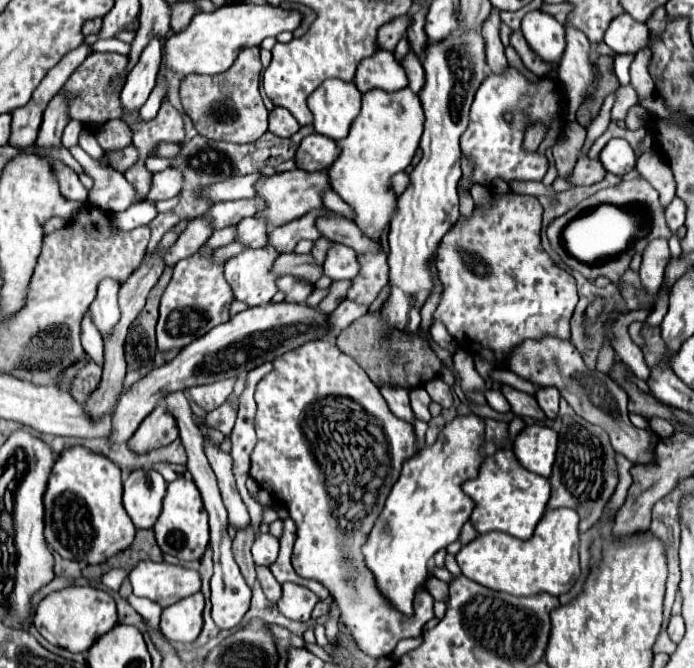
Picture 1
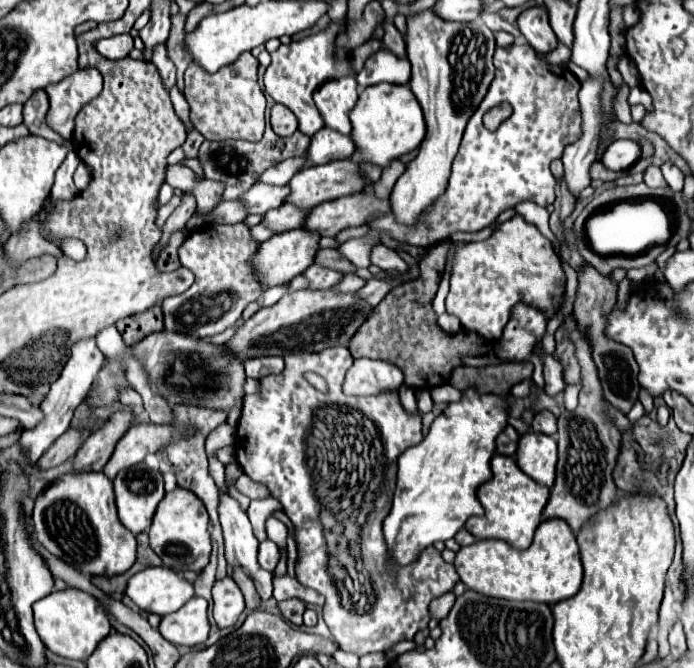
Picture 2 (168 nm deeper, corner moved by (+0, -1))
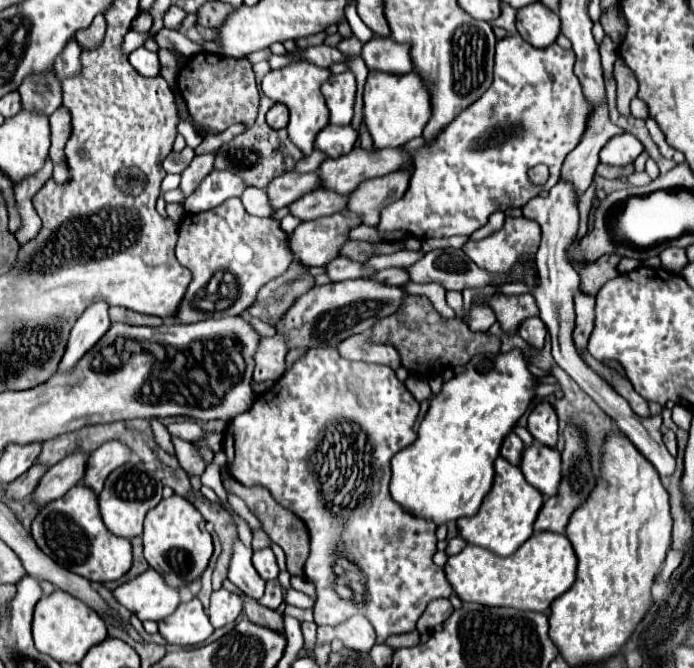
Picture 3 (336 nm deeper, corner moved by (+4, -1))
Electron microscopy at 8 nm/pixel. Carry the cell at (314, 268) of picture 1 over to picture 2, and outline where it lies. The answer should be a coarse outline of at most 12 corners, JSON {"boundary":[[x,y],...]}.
{"boundary":[[335,248],[319,250],[315,264],[337,270],[353,272],[349,262],[341,258]]}

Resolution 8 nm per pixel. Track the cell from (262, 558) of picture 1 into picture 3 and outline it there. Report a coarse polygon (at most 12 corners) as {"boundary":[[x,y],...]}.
{"boundary":[[271,548],[253,552],[253,566],[263,580],[275,580],[279,568]]}

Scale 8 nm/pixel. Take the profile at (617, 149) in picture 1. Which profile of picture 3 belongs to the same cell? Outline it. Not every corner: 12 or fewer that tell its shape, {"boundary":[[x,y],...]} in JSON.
{"boundary":[[629,132],[613,136],[601,150],[603,164],[627,166],[643,152]]}

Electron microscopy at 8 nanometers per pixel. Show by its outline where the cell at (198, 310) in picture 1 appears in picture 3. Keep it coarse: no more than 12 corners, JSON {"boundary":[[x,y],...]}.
{"boundary":[[239,198],[185,214],[193,272],[173,318],[239,316],[293,262],[279,220]]}

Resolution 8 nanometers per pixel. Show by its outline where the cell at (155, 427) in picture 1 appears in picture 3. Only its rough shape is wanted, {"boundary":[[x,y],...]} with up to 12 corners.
{"boundary":[[111,440],[89,454],[83,484],[95,494],[131,450]]}

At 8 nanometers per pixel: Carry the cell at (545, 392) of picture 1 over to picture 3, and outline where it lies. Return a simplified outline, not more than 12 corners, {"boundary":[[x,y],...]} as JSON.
{"boundary":[[539,316],[517,328],[531,348],[543,348],[547,328]]}

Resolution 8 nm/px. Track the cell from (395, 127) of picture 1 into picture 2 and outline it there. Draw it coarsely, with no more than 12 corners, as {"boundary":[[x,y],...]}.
{"boundary":[[369,86],[351,112],[359,166],[381,170],[425,136],[409,86]]}

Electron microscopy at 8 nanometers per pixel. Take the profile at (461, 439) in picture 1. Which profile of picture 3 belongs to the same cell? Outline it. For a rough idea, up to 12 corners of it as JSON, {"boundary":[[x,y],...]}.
{"boundary":[[521,350],[477,354],[393,456],[391,496],[473,516],[535,400]]}

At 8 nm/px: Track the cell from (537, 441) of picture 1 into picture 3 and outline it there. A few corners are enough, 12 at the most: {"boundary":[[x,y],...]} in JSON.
{"boundary":[[533,444],[523,452],[521,472],[551,498],[561,482],[561,454]]}

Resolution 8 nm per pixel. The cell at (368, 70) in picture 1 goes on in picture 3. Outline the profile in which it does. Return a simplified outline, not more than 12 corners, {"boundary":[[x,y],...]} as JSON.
{"boundary":[[375,36],[363,46],[369,70],[407,74],[411,48],[391,36]]}

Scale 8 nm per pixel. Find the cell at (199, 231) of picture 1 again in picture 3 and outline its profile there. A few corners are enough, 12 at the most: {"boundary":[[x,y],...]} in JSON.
{"boundary":[[249,188],[241,196],[255,216],[275,214],[265,190]]}

